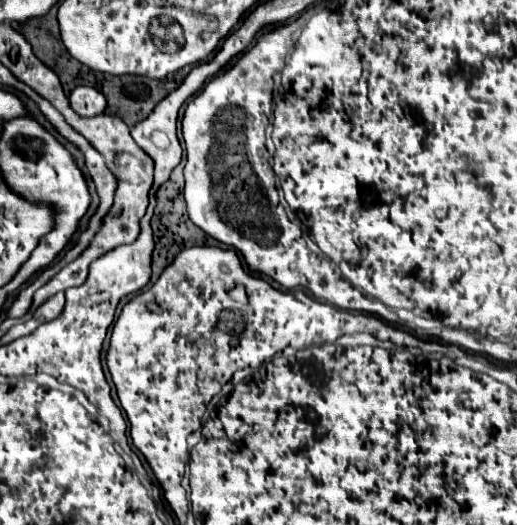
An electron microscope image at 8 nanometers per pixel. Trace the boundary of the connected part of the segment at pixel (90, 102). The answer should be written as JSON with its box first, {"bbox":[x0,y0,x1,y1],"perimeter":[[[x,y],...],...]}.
{"bbox":[69,86,107,116],"perimeter":[[[77,86],[71,96],[69,96],[71,108],[79,114],[79,116],[97,116],[105,110],[107,102],[105,96],[89,86]]]}

